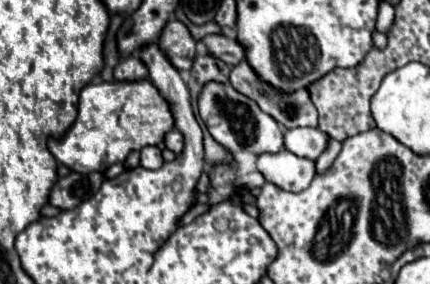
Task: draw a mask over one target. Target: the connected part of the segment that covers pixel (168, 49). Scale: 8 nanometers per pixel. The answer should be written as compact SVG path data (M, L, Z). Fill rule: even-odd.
M176 19L170 21L158 39L158 47L166 53L168 61L178 71L188 71L192 67L192 61L196 55L196 41L192 39L184 23Z

